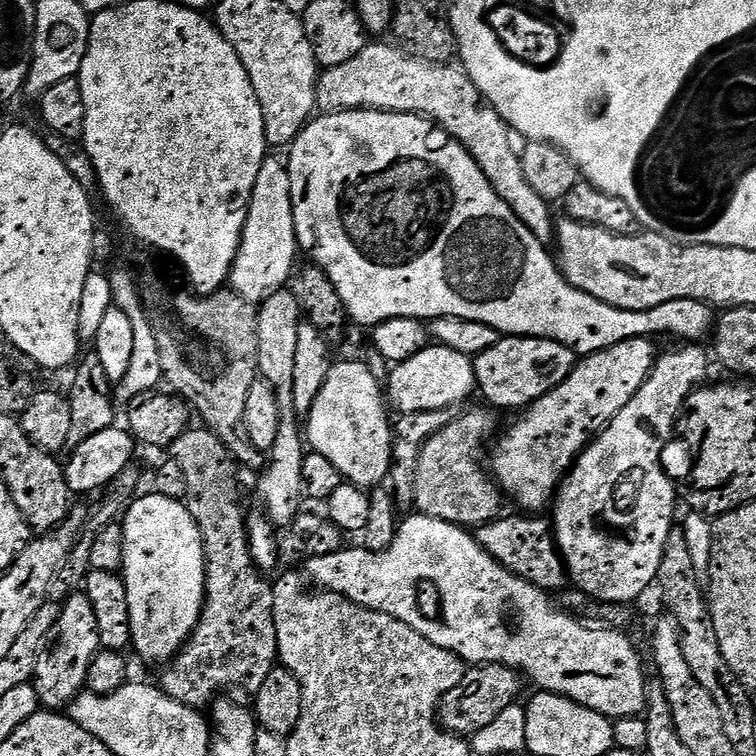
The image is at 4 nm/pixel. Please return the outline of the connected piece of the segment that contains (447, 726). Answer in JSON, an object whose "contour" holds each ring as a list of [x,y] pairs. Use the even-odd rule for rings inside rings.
{"contour":[[[504,664],[469,667],[462,682],[458,682],[458,686],[454,686],[454,690],[450,690],[450,694],[440,700],[438,723],[441,729],[454,736],[472,738],[514,703],[520,692],[520,680],[521,673]]]}

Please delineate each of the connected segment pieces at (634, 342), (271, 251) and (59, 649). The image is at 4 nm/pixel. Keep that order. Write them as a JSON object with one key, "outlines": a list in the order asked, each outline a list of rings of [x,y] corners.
{"outlines":[[[[635,336],[632,340],[627,340],[626,342],[618,342],[614,346],[610,346],[606,350],[602,350],[601,352],[591,352],[589,356],[583,357],[576,364],[573,371],[569,374],[569,377],[566,378],[564,382],[562,382],[556,389],[550,390],[544,397],[540,397],[537,400],[533,401],[526,408],[523,409],[519,413],[520,416],[516,420],[516,425],[513,428],[508,428],[502,435],[495,441],[496,449],[491,449],[490,452],[490,460],[492,456],[492,468],[490,464],[490,472],[494,477],[501,493],[505,497],[508,496],[513,500],[514,503],[517,504],[519,511],[524,514],[540,514],[543,513],[543,508],[553,503],[554,497],[560,487],[561,484],[564,483],[565,476],[568,475],[569,472],[572,471],[573,464],[576,463],[577,460],[580,459],[580,456],[583,454],[584,449],[588,447],[589,444],[592,443],[594,437],[601,432],[604,428],[608,427],[609,422],[612,421],[614,417],[617,416],[618,413],[622,410],[622,406],[626,406],[626,402],[630,402],[630,398],[634,398],[634,394],[638,394],[638,390],[644,385],[646,382],[646,378],[652,373],[652,368],[656,365],[658,359],[658,348],[655,348],[653,341],[651,339]]],[[[265,158],[262,170],[258,170],[258,182],[254,182],[246,226],[230,277],[231,291],[257,306],[281,291],[288,279],[293,279],[292,267],[296,264],[296,252],[298,253],[288,165],[283,159],[272,159]]],[[[83,590],[73,591],[60,604],[60,613],[50,630],[44,649],[40,652],[40,661],[36,667],[34,685],[39,703],[48,710],[64,710],[72,701],[85,691],[88,683],[90,662],[101,651],[98,618],[94,618],[94,606],[88,593]]]]}

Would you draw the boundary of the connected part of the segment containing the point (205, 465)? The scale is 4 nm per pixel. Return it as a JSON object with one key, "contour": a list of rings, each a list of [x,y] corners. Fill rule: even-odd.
{"contour":[[[207,426],[199,427],[189,427],[188,431],[180,435],[172,443],[170,456],[178,462],[178,466],[182,466],[182,474],[186,478],[188,491],[186,503],[190,514],[200,525],[200,534],[204,538],[206,611],[201,619],[200,627],[196,629],[178,659],[163,669],[165,670],[164,677],[158,681],[158,684],[171,700],[177,700],[187,708],[204,710],[204,707],[207,709],[221,693],[228,694],[231,688],[249,688],[249,693],[252,694],[259,690],[272,669],[277,667],[278,634],[274,626],[272,584],[264,581],[267,579],[252,561],[252,551],[248,545],[248,521],[246,511],[244,512],[244,500],[240,497],[241,469],[232,456],[231,450],[212,433],[212,429]]]}

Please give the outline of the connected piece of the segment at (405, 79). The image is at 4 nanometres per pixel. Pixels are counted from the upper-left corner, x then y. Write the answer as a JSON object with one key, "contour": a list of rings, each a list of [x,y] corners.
{"contour":[[[369,42],[362,50],[362,54],[350,58],[350,62],[342,62],[342,66],[325,68],[319,73],[316,82],[316,103],[325,113],[343,112],[350,108],[377,108],[381,114],[423,116],[435,122],[469,152],[474,162],[478,162],[482,174],[486,174],[486,178],[492,183],[496,193],[511,206],[514,214],[535,236],[551,237],[554,232],[554,219],[552,220],[552,212],[548,209],[551,208],[549,201],[543,200],[526,182],[526,172],[522,170],[518,144],[516,148],[515,142],[512,141],[513,133],[504,123],[503,118],[493,110],[491,104],[480,95],[463,67],[452,67],[451,63],[428,64],[425,60],[408,55],[403,48],[392,42],[389,44]]]}

